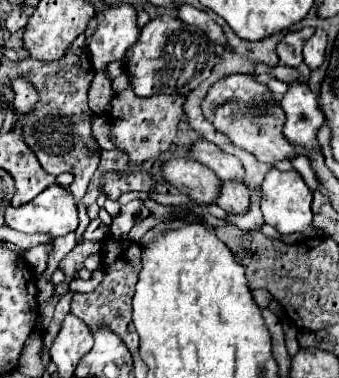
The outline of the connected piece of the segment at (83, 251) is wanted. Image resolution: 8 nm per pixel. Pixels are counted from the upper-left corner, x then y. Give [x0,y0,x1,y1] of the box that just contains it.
[58,242,100,274]

